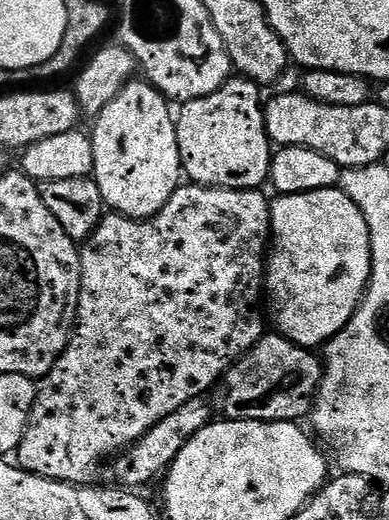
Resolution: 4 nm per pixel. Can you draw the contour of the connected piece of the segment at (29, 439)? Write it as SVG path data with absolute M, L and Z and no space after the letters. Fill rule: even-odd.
M183 183L178 186L172 199L168 199L164 208L156 216L145 221L137 221L135 217L124 217L116 212L103 216L98 230L81 246L82 290L78 300L78 320L66 350L58 356L57 363L49 373L37 382L30 422L16 454L17 464L27 469L29 473L38 473L53 481L67 481L70 485L94 485L102 473L102 464L109 457L117 458L131 445L135 445L147 431L156 427L160 419L184 407L184 403L209 394L209 389L217 381L219 384L225 378L230 366L264 336L268 329L268 321L264 316L264 282L268 242L272 237L270 231L272 201L264 194L265 192L256 189L213 189L207 185Z

